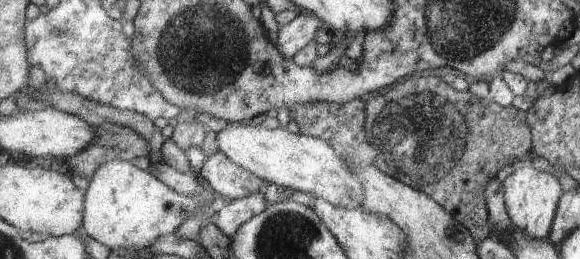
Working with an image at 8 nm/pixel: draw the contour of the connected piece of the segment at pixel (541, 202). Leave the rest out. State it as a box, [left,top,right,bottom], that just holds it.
[503,163,564,239]

